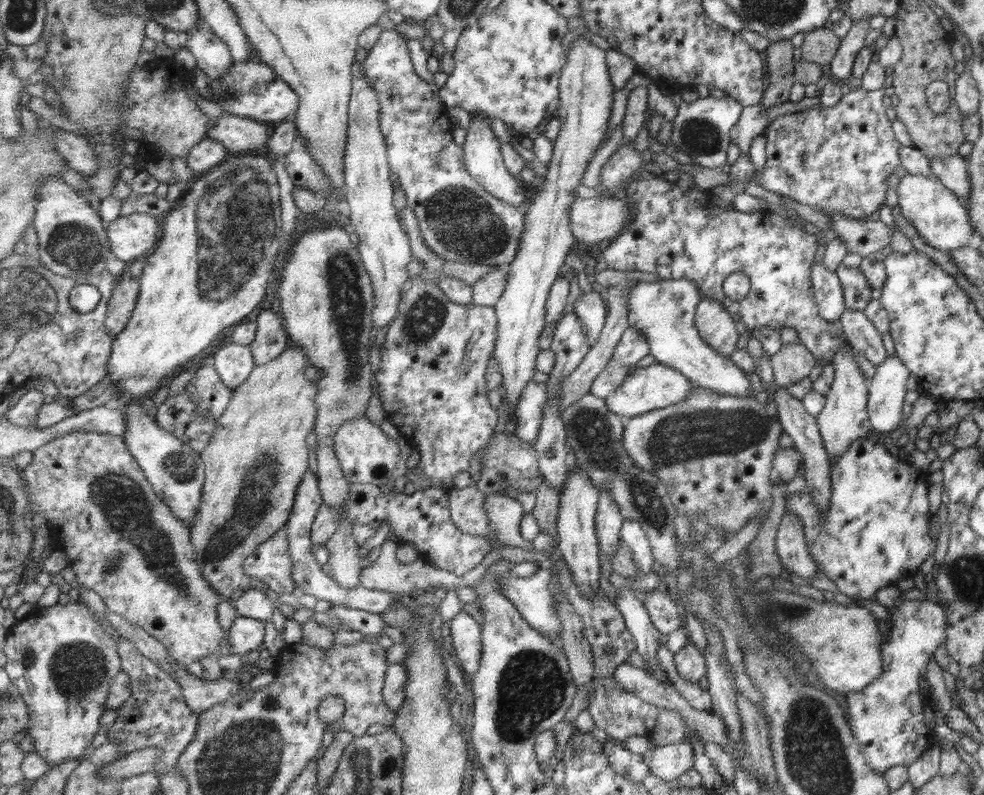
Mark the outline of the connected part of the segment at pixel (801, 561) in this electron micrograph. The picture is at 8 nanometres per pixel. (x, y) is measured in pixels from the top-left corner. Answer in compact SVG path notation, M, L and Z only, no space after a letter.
M784 510L777 526L774 546L785 573L795 574L806 581L819 573L805 548L801 521L793 513Z

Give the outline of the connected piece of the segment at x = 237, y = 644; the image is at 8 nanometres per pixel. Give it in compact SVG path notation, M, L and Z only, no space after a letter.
M238 617L230 629L232 641L232 652L243 659L245 654L255 650L263 644L265 638L265 622Z

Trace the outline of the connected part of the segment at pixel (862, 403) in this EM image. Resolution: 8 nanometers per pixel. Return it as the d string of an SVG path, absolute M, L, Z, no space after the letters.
M844 340L839 351L830 362L834 375L829 390L824 395L824 405L817 416L818 433L820 434L828 462L838 456L857 438L866 438L871 430L867 418L866 398L868 393L867 378L864 378L855 357L851 355L851 346Z

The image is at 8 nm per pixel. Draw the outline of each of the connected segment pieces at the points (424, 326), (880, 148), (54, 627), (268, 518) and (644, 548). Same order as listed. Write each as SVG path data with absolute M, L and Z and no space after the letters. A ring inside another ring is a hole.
M418 276L411 285L411 288L407 292L404 292L398 311L399 314L390 324L384 338L384 344L380 350L382 362L380 363L379 370L375 373L376 382L378 383L378 396L385 412L385 419L394 425L404 435L409 444L420 453L420 463L413 472L428 476L431 487L443 487L450 491L455 486L454 478L458 475L458 472L470 468L472 458L488 444L490 438L492 438L493 430L495 430L495 426L499 422L499 412L489 404L486 379L489 362L491 362L491 358L494 357L494 352L496 351L498 337L497 311L494 307L477 306L474 303L457 304L445 294L444 289L440 287L437 281L428 280L424 276ZM444 482L451 482L452 487L448 488L444 486Z
M884 90L845 93L836 107L820 107L812 112L776 117L762 127L765 142L765 163L762 172L751 179L757 186L779 196L787 196L797 204L814 206L823 215L841 213L847 217L865 218L885 204L887 178L899 164L901 145L894 138L891 122L882 106Z
M55 603L50 607L36 607L27 617L18 623L15 623L7 630L5 636L6 643L4 646L4 654L6 655L6 665L3 667L10 678L10 682L17 685L21 692L23 700L27 704L30 714L30 726L27 728L28 734L34 739L35 751L39 753L50 764L51 767L60 766L61 763L67 763L70 760L81 760L81 758L90 751L91 740L97 736L97 732L101 730L100 720L109 709L109 696L113 681L120 674L123 668L123 661L120 657L118 640L110 636L103 630L99 620L93 618L93 612L84 603L66 603L65 605Z
M291 345L281 356L267 364L256 366L249 378L233 390L228 410L218 418L212 441L201 452L206 464L207 480L204 484L203 504L193 519L192 541L197 546L197 561L205 572L205 579L227 601L243 584L247 576L245 561L288 523L295 506L297 490L309 468L307 436L316 427L316 396L320 388L309 380L307 370L311 367L309 355L302 346Z
M625 519L621 529L623 542L632 551L634 563L637 563L639 571L643 572L643 578L647 577L653 570L655 564L652 544L645 529L640 522Z

